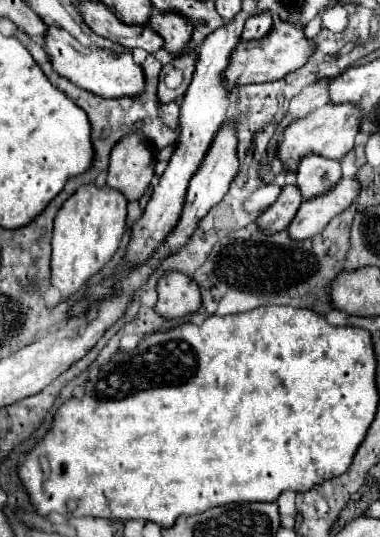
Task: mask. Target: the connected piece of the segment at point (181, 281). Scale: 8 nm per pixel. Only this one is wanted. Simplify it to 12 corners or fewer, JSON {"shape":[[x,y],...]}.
{"shape":[[181,273],[157,283],[155,313],[179,319],[201,307],[199,285]]}

